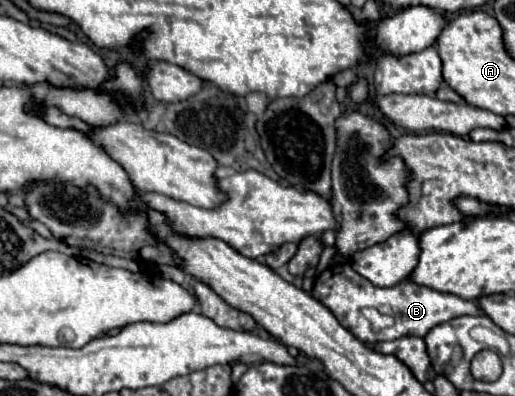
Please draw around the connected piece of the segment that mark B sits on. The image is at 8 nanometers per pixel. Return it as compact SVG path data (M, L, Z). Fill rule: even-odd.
M331 263L315 281L313 287L313 297L319 299L323 305L327 305L335 317L347 327L351 329L361 341L365 343L381 343L381 341L389 341L389 339L397 339L403 335L417 335L417 337L425 337L433 327L451 321L455 317L461 315L483 315L481 307L477 301L465 301L457 295L451 293L439 293L435 289L429 287L419 287L411 281L401 281L393 287L373 287L367 279L363 279L361 275L357 275L349 263ZM365 307L373 307L383 315L391 315L395 319L395 325L383 331L373 331L369 321L365 319L365 315L361 313L361 309Z

